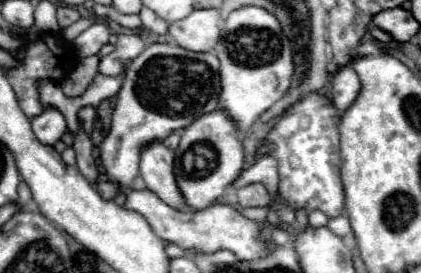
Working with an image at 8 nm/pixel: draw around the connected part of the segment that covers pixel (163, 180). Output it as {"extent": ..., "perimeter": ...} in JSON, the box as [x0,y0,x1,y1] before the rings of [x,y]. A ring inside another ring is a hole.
{"extent":[141,143,187,209],"perimeter":[[[153,143],[141,153],[141,177],[149,191],[173,209],[187,209],[179,185],[175,185],[175,153],[163,143]]]}

